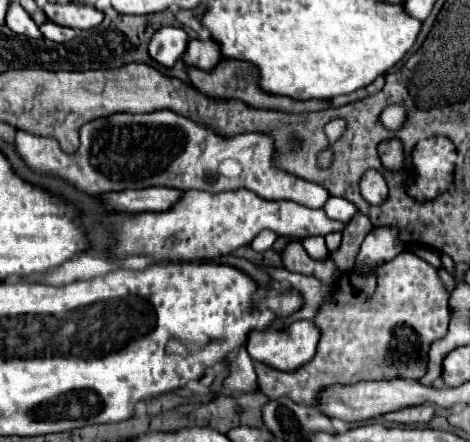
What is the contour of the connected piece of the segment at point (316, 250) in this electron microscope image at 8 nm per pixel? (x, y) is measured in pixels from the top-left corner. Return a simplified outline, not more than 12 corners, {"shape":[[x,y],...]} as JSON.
{"shape":[[305,237],[305,251],[315,259],[329,255],[323,237]]}

